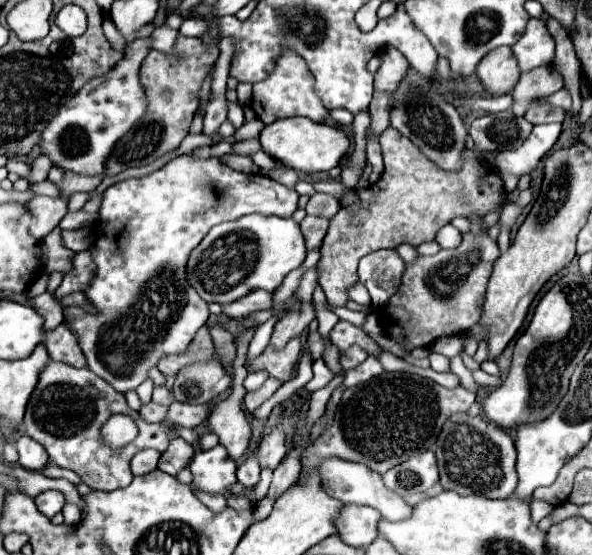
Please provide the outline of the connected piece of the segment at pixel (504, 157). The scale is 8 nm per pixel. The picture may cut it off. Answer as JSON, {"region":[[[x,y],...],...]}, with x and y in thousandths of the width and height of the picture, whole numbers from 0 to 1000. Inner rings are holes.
{"region":[[[948,222],[900,229],[897,243],[877,268],[843,276],[840,301],[853,305],[856,312],[873,312],[873,315],[887,315],[900,308],[907,294],[914,290],[914,283],[938,261],[944,240],[948,240]]]}

